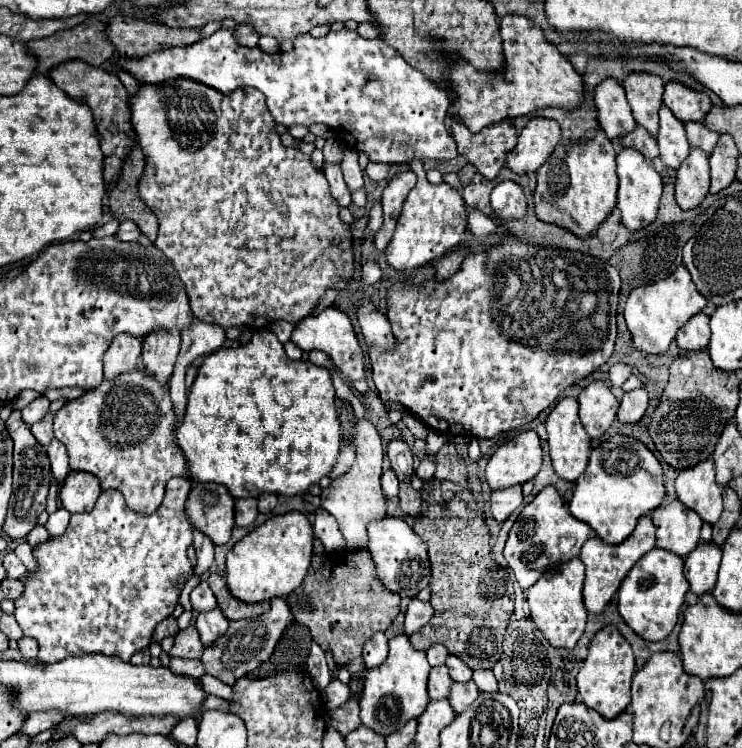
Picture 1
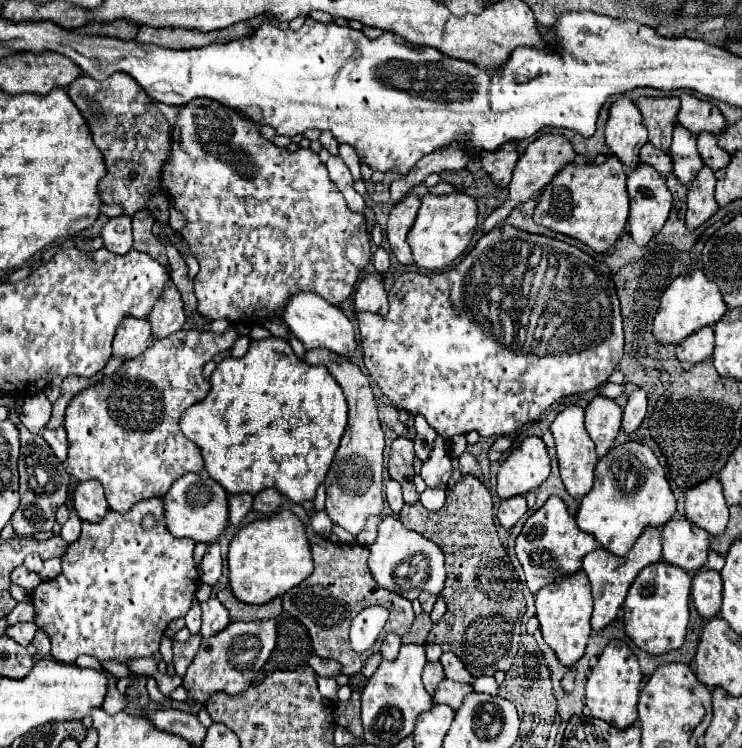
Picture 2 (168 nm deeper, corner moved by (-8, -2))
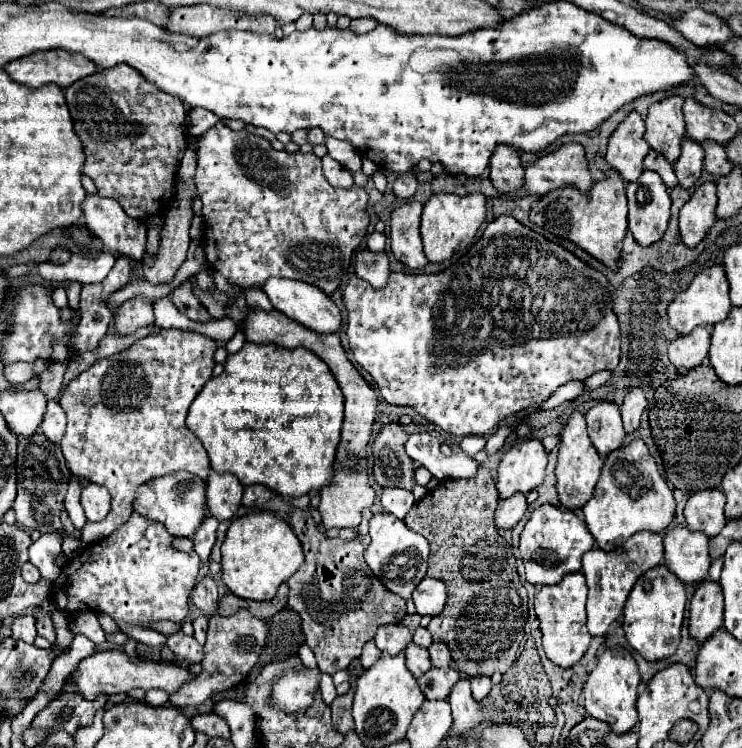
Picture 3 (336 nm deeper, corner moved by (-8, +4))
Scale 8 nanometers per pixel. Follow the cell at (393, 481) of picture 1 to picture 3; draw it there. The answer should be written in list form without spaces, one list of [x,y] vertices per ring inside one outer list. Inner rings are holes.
[[[384,488],[382,494],[382,506],[386,512],[394,514],[396,518],[404,518],[408,514],[408,510],[414,504],[414,496],[412,492],[404,490],[404,488]]]

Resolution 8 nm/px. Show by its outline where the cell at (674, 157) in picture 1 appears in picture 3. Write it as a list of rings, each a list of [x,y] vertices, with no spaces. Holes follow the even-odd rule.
[[[692,138],[682,140],[682,154],[674,162],[674,172],[678,176],[678,184],[682,188],[690,188],[698,182],[700,172],[704,164],[704,150],[698,142],[692,142]]]

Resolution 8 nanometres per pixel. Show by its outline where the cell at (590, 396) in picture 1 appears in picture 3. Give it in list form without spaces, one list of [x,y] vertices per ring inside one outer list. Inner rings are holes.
[[[598,402],[586,412],[588,434],[596,450],[606,456],[622,446],[624,428],[620,418],[620,406],[614,402]]]

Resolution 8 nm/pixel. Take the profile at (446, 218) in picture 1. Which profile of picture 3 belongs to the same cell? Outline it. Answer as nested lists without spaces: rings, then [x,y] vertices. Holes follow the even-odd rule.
[[[446,192],[432,194],[424,204],[422,222],[420,222],[420,234],[428,262],[450,260],[460,248],[468,246],[468,242],[476,236],[478,228],[482,226],[484,218],[486,218],[486,198],[478,192],[466,196],[456,196]]]

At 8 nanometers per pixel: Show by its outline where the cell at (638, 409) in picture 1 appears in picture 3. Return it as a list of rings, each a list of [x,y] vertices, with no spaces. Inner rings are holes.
[[[632,388],[622,404],[622,420],[624,420],[624,430],[632,432],[640,424],[640,416],[646,408],[646,396],[640,388]]]

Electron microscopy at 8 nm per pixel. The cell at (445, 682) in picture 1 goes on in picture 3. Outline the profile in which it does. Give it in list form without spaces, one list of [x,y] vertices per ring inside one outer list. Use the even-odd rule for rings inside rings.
[[[410,642],[404,652],[406,652],[406,666],[416,678],[420,678],[420,674],[426,674],[432,668],[426,648],[420,648],[414,642]]]

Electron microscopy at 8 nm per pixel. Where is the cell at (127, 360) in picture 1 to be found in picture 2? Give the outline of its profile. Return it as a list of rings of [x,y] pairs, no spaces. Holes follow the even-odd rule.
[[[126,316],[116,328],[116,336],[112,344],[114,356],[122,356],[124,360],[136,358],[140,352],[148,348],[150,338],[152,338],[152,332],[150,332],[148,318]]]

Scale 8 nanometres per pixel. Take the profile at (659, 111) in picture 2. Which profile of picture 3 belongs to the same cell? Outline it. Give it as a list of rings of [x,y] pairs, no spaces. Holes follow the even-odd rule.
[[[672,96],[662,102],[656,102],[648,108],[646,114],[646,142],[666,156],[668,162],[674,162],[680,156],[680,140],[686,136],[684,116],[682,116],[682,96]]]

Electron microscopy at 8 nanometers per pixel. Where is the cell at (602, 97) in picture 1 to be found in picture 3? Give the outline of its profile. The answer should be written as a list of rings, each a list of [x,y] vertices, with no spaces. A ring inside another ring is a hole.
[[[630,112],[614,130],[608,142],[606,160],[626,182],[634,182],[644,170],[642,160],[648,150],[650,146],[644,140],[644,122],[638,112]]]

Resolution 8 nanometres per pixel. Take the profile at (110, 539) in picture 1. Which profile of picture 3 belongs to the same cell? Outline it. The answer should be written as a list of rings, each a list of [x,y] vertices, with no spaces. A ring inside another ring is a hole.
[[[132,512],[126,524],[100,540],[98,556],[82,552],[62,568],[54,582],[52,602],[68,616],[94,610],[108,614],[118,624],[142,628],[162,620],[182,622],[188,614],[188,594],[198,582],[200,560],[196,552],[180,552],[172,542],[174,536],[164,526]]]

